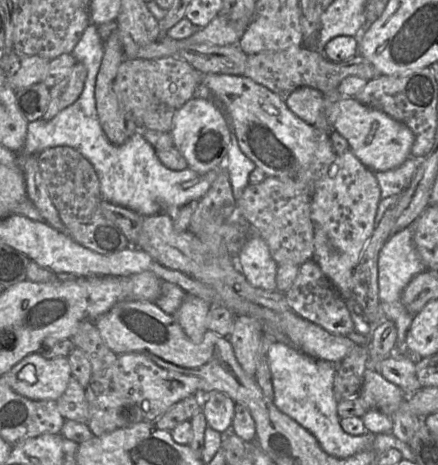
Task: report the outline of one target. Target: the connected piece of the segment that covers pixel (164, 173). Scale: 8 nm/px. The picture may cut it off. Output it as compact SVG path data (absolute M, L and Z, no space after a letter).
M90 23L86 27L81 39L74 47L72 54L77 62L82 63L87 70L83 91L80 97L72 105L63 109L51 120L46 121L39 119L28 123L27 139L23 147L23 153L28 156L33 156L34 154L37 156L46 149L58 146L68 146L77 150L90 162L97 174L100 183L101 200L128 208L142 216L162 213L170 213L170 215L172 215L176 210L185 205L198 202L209 190L221 168L211 170L205 174L199 174L189 167L181 171L171 170L162 164L154 147L145 139L142 132L138 130L122 145L114 145L110 143L100 126L96 111L95 83L104 55L104 42L100 38L95 24Z

